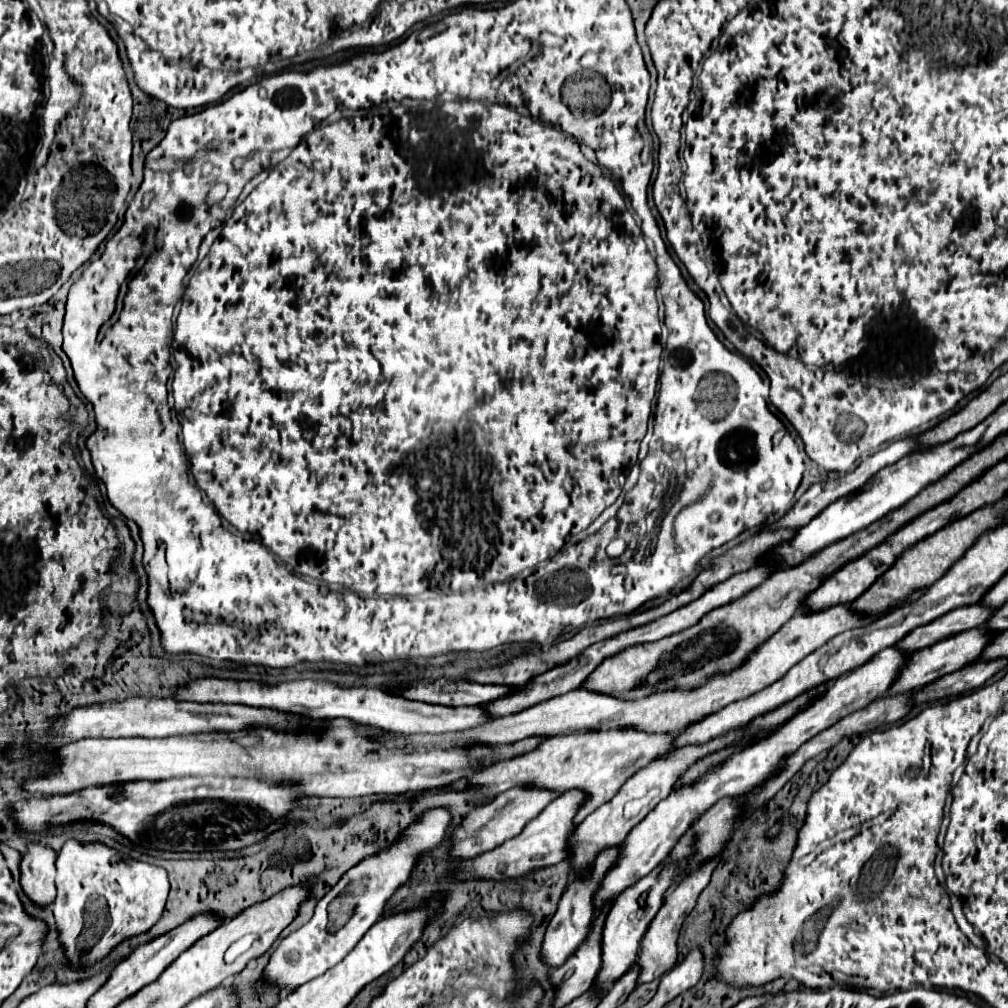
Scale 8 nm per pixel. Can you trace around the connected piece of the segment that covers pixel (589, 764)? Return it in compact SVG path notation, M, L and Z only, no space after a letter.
M695 721L675 731L665 731L665 733L649 733L649 731L639 731L633 727L623 727L623 729L607 729L607 731L591 729L585 733L553 737L553 739L547 739L547 743L541 743L529 755L521 755L511 761L495 763L487 767L487 771L475 773L469 779L469 783L485 787L485 793L489 797L499 795L513 785L537 785L537 787L547 787L547 789L555 789L563 793L573 787L579 787L585 793L589 793L587 803L575 817L575 823L579 823L589 813L593 813L599 805L607 803L619 791L619 787L627 779L631 779L631 775L635 775L653 759L669 753L675 747L675 739L693 725Z

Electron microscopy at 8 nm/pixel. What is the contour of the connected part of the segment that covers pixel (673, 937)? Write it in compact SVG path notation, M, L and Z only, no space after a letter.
M719 855L719 859L711 859L711 863L703 863L703 867L699 867L699 871L695 871L695 875L687 875L687 879L683 879L683 883L677 883L677 885L667 893L667 897L665 897L665 901L663 901L663 907L659 909L659 913L657 913L655 919L651 921L651 925L649 925L649 929L647 929L647 933L645 933L643 941L641 941L641 953L639 953L639 959L637 959L637 963L641 965L641 973L639 973L639 981L637 981L637 983L649 983L649 981L653 981L653 979L657 979L657 977L661 977L661 975L665 975L665 973L675 965L675 961L677 961L677 937L679 937L681 923L685 921L685 917L687 917L687 915L691 913L691 909L695 907L695 901L697 901L699 893L707 887L709 879L711 879L711 873L713 873L713 869L717 867L719 861L721 861L721 855Z

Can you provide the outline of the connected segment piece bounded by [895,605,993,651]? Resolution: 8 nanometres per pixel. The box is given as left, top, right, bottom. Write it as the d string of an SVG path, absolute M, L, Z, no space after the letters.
M983 605L959 607L957 611L951 611L923 627L917 627L915 631L909 631L895 647L903 647L903 651L919 651L923 647L931 647L951 635L981 627L991 617L991 613L993 611Z

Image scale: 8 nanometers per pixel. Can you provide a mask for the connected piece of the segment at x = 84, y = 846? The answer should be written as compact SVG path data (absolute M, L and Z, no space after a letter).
M67 839L63 849L57 857L57 897L53 901L53 915L59 929L59 939L67 951L71 963L89 965L103 959L113 945L119 941L145 933L151 925L161 917L167 893L169 893L169 879L163 867L143 863L133 859L131 855L123 855L105 843L79 843L77 839Z

